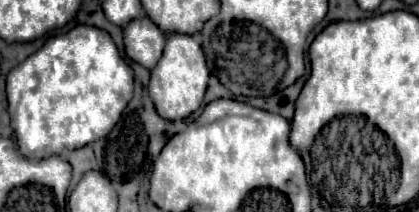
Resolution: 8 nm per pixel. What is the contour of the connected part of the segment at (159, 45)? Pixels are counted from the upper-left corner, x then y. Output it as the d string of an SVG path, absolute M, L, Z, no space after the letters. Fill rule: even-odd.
M146 16L132 20L124 28L126 56L132 58L134 62L142 64L148 70L152 70L156 66L156 62L160 60L164 42L166 42L166 36L162 34L162 30Z

